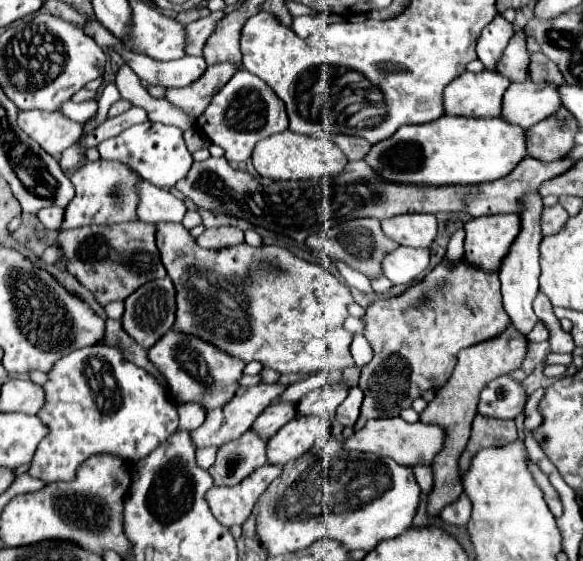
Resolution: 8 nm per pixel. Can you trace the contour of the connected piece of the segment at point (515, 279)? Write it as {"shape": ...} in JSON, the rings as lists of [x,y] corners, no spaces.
{"shape":[[[530,195],[524,199],[524,211],[522,217],[522,231],[512,243],[508,255],[502,261],[500,269],[500,281],[502,281],[502,297],[504,297],[504,309],[510,315],[510,321],[520,333],[530,333],[536,325],[538,317],[534,315],[532,301],[538,293],[538,277],[540,277],[540,263],[538,263],[538,245],[540,245],[540,211],[542,211],[542,199],[540,195]]]}

